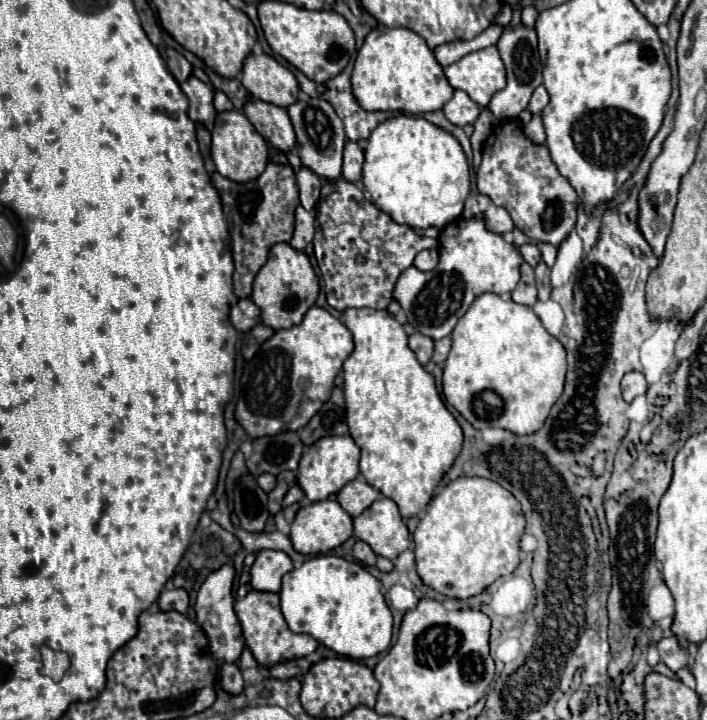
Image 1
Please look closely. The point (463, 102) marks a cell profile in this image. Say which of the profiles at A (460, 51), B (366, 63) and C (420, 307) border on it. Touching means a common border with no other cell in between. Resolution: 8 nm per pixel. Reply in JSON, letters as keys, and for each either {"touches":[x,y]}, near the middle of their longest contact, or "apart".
{"A":"apart","B":{"touches":[449,100]},"C":"apart"}

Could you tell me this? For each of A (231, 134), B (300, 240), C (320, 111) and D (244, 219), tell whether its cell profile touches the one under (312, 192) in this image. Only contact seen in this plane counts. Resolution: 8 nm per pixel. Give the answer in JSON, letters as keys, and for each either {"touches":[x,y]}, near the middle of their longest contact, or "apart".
{"A":"apart","B":{"touches":[306,209]},"C":{"touches":[313,172]},"D":{"touches":[297,189]}}

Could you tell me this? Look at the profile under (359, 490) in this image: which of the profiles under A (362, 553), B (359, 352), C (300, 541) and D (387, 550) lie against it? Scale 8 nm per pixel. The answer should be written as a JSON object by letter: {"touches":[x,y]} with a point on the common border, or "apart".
{"A":"apart","B":{"touches":[371,485]},"C":{"touches":[343,509]},"D":{"touches":[366,508]}}

